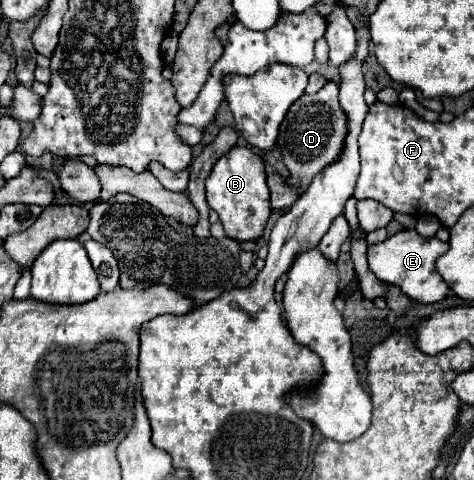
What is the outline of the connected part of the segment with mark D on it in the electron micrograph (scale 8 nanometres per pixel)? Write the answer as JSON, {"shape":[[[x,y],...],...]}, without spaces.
{"shape":[[[326,82],[324,88],[316,94],[300,96],[288,110],[284,122],[280,124],[278,148],[282,162],[288,168],[288,184],[300,194],[306,192],[310,180],[322,172],[326,166],[334,164],[342,152],[342,140],[346,138],[346,114],[338,102],[338,84]]]}

